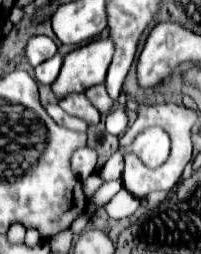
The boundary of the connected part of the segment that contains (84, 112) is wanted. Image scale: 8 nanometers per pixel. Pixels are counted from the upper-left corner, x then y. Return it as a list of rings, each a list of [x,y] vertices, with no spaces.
[[[69,94],[69,96],[63,96],[59,100],[59,106],[67,114],[77,116],[77,118],[85,120],[87,124],[99,124],[99,120],[101,120],[99,112],[89,104],[89,100],[85,98],[85,94]]]

